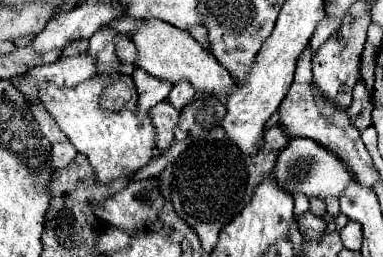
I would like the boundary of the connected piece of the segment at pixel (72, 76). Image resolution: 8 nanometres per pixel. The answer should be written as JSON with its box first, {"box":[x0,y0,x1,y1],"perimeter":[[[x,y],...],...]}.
{"box":[23,52,97,86],"perimeter":[[[85,52],[71,58],[61,58],[47,66],[37,66],[23,78],[31,82],[51,82],[57,86],[75,86],[93,76],[97,76],[97,58]]]}

